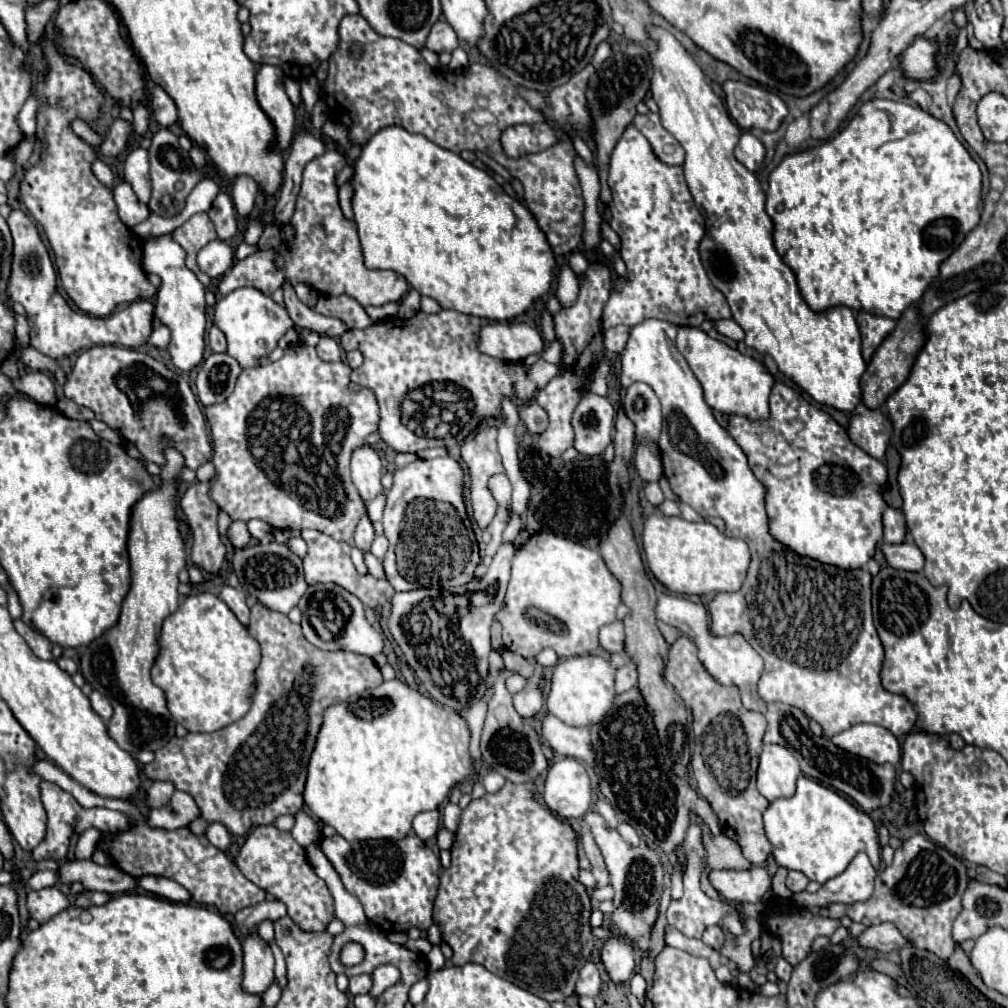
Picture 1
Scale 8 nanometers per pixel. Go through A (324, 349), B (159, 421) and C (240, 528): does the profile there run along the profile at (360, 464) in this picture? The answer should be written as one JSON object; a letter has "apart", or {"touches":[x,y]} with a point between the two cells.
{"A":"apart","B":"apart","C":"apart"}

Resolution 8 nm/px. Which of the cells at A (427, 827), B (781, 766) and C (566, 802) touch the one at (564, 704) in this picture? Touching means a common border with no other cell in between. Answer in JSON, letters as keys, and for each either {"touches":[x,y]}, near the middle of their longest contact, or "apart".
{"A":"apart","B":"apart","C":"apart"}

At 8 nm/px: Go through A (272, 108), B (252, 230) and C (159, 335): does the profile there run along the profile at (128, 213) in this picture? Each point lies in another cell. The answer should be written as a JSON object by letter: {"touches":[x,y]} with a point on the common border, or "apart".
{"A":"apart","B":"apart","C":"apart"}

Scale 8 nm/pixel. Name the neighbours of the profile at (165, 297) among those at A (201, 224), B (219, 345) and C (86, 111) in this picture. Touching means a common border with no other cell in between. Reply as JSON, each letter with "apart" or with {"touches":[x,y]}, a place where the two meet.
{"A":{"touches":[185,254]},"B":{"touches":[206,336]},"C":{"touches":[141,258]}}

